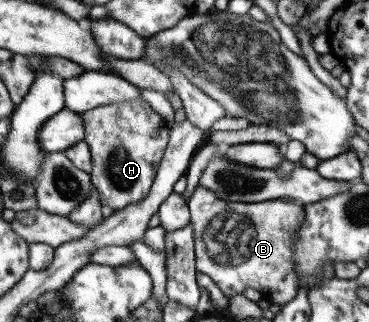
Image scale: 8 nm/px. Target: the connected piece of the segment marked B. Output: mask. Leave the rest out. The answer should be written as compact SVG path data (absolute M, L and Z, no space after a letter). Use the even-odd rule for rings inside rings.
M196 186L194 190L192 190L192 194L188 196L188 200L186 200L186 208L189 210L189 222L192 223L192 232L193 232L193 250L195 255L195 271L200 272L201 274L206 274L216 287L222 291L223 296L228 298L235 296L235 294L242 294L242 291L246 289L246 287L252 287L254 290L258 291L262 294L262 298L268 299L272 301L272 304L286 305L296 293L298 293L297 286L297 277L295 276L295 265L291 262L291 250L293 250L293 243L291 242L291 234L292 229L296 227L300 227L300 221L302 221L302 217L304 217L304 210L301 204L296 203L295 201L284 201L284 199L274 199L264 202L254 202L254 203L244 203L244 202L226 202L226 200L220 200L220 198L216 198L216 194L214 192L210 192L210 190L206 190L206 188L202 188L202 186Z

